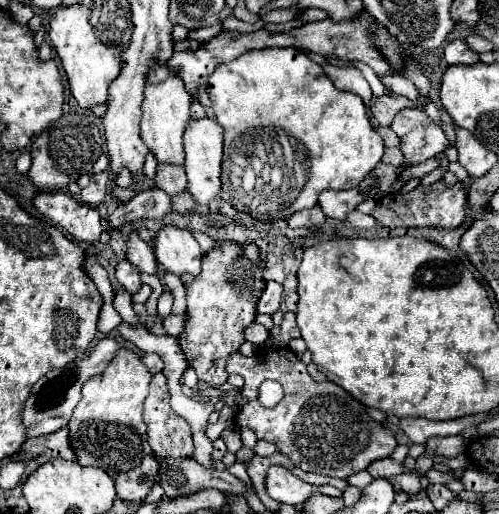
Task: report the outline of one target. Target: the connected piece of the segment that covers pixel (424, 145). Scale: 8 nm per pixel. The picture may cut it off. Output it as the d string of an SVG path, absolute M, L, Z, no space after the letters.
M419 107L399 111L390 128L401 136L401 150L409 164L425 162L451 146L443 128L433 124Z

